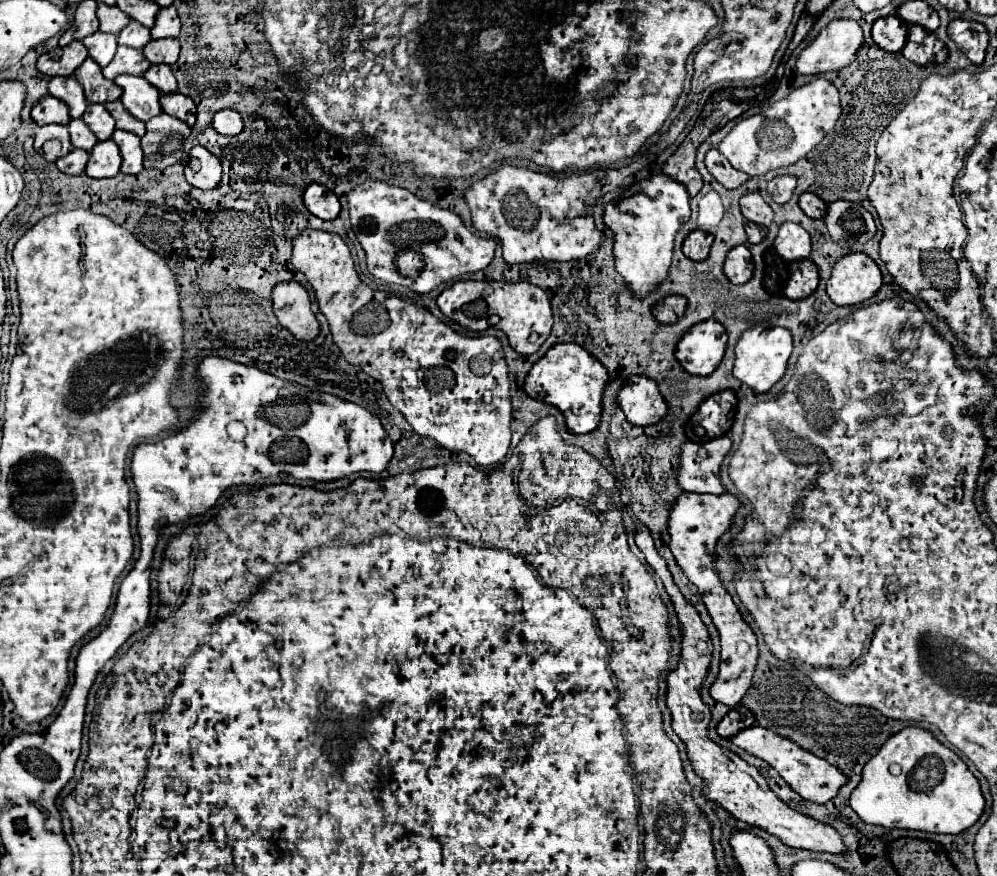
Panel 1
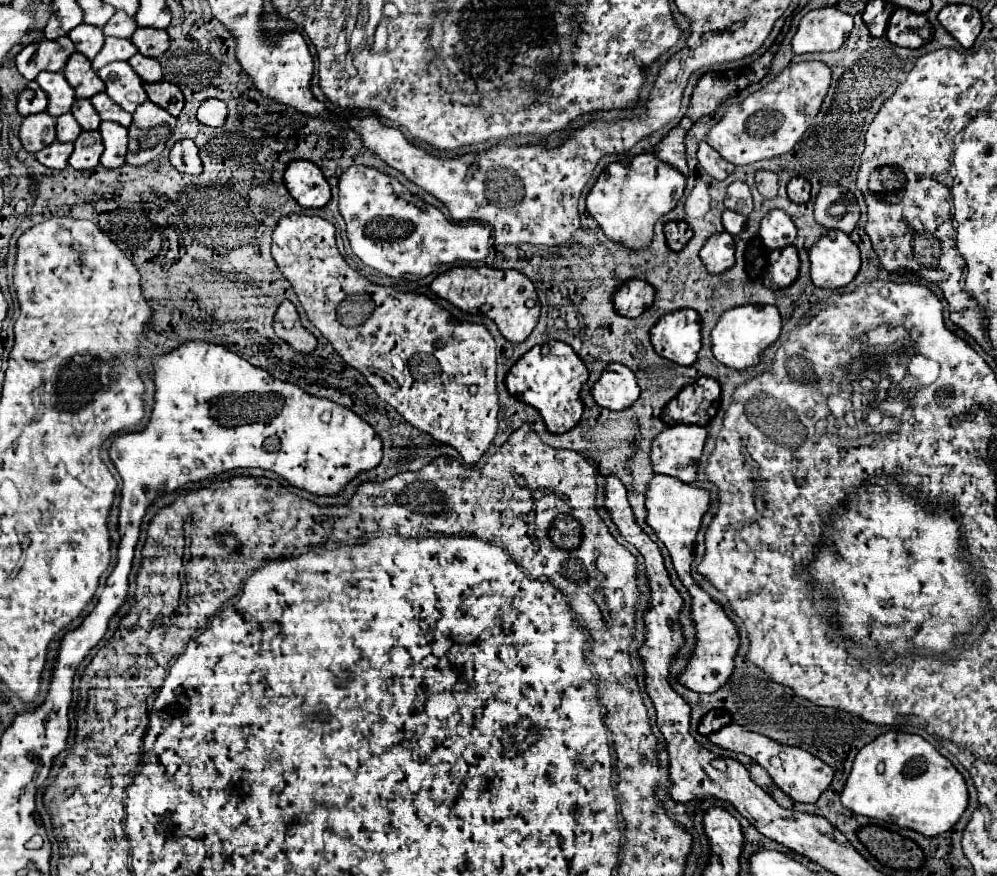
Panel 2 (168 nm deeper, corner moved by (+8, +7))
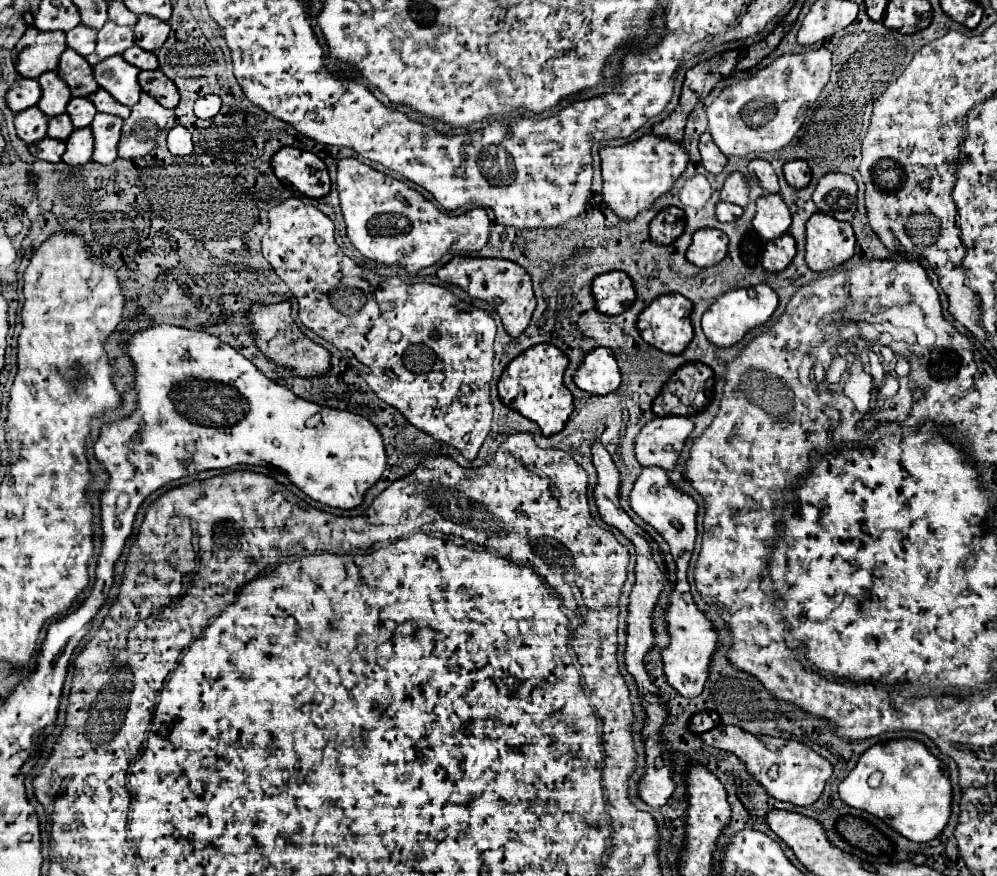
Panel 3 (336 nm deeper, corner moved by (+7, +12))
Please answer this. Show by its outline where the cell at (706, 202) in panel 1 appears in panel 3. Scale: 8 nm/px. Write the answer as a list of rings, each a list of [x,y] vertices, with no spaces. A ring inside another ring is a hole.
[[[696,174],[696,176],[692,176],[692,178],[688,178],[688,180],[684,182],[678,198],[680,198],[680,202],[682,202],[684,206],[702,208],[702,206],[706,204],[706,200],[708,200],[710,194],[712,194],[710,182],[708,182],[704,176]]]

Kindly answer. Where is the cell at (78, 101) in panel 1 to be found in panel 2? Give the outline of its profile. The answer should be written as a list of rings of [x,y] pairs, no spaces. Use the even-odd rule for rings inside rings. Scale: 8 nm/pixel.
[[[43,71],[37,77],[37,83],[45,89],[45,93],[49,95],[49,107],[47,113],[53,117],[59,117],[67,111],[71,111],[73,101],[75,101],[75,91],[73,87],[67,83],[67,79],[63,77],[63,73],[49,73]]]

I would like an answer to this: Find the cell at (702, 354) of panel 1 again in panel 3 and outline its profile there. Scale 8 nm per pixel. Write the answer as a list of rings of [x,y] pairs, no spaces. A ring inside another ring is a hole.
[[[664,294],[638,314],[636,328],[650,346],[668,354],[680,354],[692,340],[690,312],[692,302],[682,294]]]

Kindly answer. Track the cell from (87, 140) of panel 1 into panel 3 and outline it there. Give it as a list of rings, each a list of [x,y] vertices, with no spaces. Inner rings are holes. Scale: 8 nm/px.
[[[60,114],[48,120],[48,136],[56,138],[56,140],[66,140],[72,134],[74,126],[70,122],[68,114]]]

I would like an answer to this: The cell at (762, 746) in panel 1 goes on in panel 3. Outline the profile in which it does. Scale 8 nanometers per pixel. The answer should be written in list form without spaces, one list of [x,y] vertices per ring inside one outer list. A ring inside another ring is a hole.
[[[724,724],[700,734],[700,738],[708,746],[736,754],[740,762],[744,762],[748,774],[752,774],[752,778],[758,784],[762,784],[772,798],[780,802],[790,802],[796,806],[812,806],[820,798],[826,780],[832,776],[832,764],[800,742],[790,742],[772,736],[756,736],[744,732],[742,728]]]

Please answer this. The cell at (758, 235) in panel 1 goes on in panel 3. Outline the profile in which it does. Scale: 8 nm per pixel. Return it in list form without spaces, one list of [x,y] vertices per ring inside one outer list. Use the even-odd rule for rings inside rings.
[[[718,202],[716,204],[716,218],[720,222],[732,222],[732,220],[736,220],[740,216],[742,216],[740,206],[734,206],[734,204],[728,204],[728,202]]]

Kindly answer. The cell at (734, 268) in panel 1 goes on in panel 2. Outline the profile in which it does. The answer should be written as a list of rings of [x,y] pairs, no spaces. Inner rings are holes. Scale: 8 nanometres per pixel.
[[[725,231],[719,235],[713,235],[705,247],[701,249],[701,259],[707,267],[709,273],[725,273],[735,265],[735,241],[733,237]]]

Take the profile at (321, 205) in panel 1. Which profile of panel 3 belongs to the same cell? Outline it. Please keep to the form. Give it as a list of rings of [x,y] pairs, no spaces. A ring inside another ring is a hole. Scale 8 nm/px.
[[[284,146],[272,156],[272,170],[276,178],[310,198],[322,198],[330,192],[330,178],[326,164],[312,152]]]

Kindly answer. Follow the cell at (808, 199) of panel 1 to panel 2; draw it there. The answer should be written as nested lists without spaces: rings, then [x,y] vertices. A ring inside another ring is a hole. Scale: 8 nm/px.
[[[801,177],[791,179],[789,185],[787,185],[789,199],[791,199],[793,203],[797,203],[797,205],[809,201],[809,191],[811,191],[811,185],[809,185],[805,179],[801,179]]]

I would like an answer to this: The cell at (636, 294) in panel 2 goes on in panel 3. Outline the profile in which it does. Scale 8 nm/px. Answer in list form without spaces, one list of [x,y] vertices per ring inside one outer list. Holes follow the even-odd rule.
[[[608,272],[592,280],[592,296],[598,312],[616,316],[618,312],[624,312],[628,304],[632,304],[636,292],[632,288],[632,280],[628,280],[624,272]]]

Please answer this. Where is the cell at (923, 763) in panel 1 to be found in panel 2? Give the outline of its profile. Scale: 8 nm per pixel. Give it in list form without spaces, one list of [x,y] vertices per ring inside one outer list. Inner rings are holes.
[[[887,731],[857,753],[841,793],[841,803],[857,815],[935,837],[949,831],[961,819],[969,805],[969,793],[963,775],[929,741],[913,733]],[[881,761],[885,763],[883,773],[877,771]]]

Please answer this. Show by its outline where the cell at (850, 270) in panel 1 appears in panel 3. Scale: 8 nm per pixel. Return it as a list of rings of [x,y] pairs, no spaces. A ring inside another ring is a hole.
[[[816,212],[806,222],[806,264],[814,272],[840,266],[854,254],[854,230],[828,214]]]

